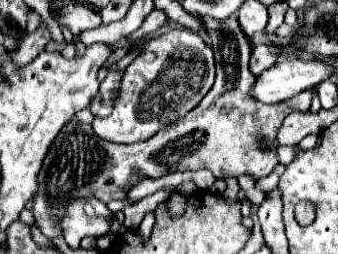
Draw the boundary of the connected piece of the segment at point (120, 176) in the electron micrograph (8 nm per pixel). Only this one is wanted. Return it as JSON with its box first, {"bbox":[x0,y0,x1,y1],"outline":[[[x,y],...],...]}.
{"bbox":[34,16,312,238],"outline":[[[200,16],[200,22],[204,26],[204,30],[208,32],[210,40],[212,40],[212,50],[214,50],[214,58],[216,58],[216,82],[210,88],[210,92],[202,98],[202,102],[192,108],[186,116],[174,120],[172,124],[164,126],[160,132],[156,132],[152,138],[144,140],[144,142],[134,142],[134,144],[114,144],[114,142],[106,142],[102,138],[98,138],[92,130],[90,124],[82,124],[76,118],[72,118],[62,132],[58,132],[58,136],[54,138],[54,142],[50,144],[50,150],[44,158],[42,170],[38,174],[38,194],[34,196],[34,218],[42,230],[42,234],[46,234],[48,238],[52,236],[60,236],[60,222],[58,218],[62,216],[62,206],[66,206],[66,202],[70,202],[70,198],[100,198],[102,202],[108,200],[124,200],[128,196],[128,190],[136,184],[132,180],[134,172],[140,172],[146,178],[160,178],[166,176],[170,172],[186,172],[186,170],[210,170],[216,178],[222,176],[240,176],[240,174],[252,174],[256,178],[264,178],[268,176],[274,166],[278,164],[278,152],[276,152],[276,132],[282,126],[284,118],[290,112],[308,112],[310,110],[310,100],[312,100],[312,90],[304,90],[300,94],[296,94],[294,98],[280,102],[280,104],[262,104],[262,102],[254,102],[252,98],[246,98],[246,90],[250,90],[250,86],[254,84],[254,76],[248,70],[248,60],[252,54],[252,42],[250,38],[244,34],[244,30],[238,24],[238,16],[228,16],[226,20],[216,20],[210,16]]]}

